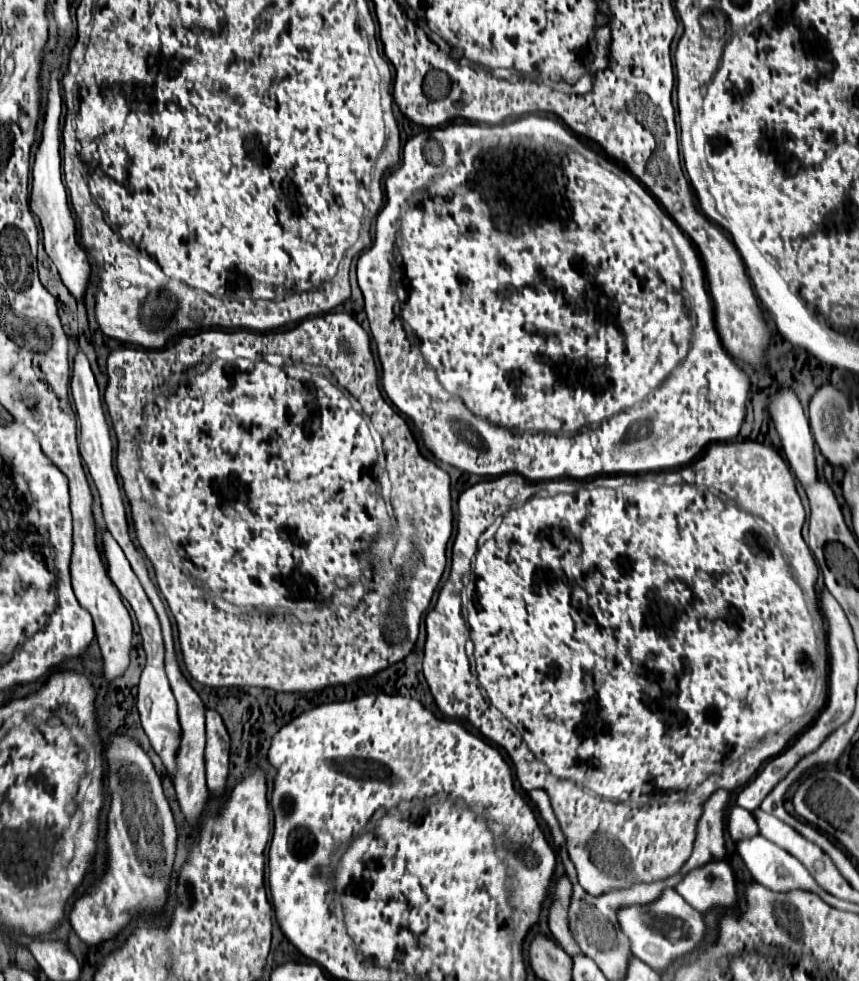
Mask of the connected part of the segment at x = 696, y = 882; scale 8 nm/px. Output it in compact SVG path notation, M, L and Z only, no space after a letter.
M708 862L688 872L674 888L692 908L706 912L714 906L730 908L736 904L736 882L726 862Z

